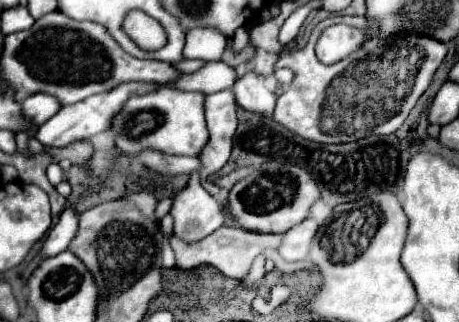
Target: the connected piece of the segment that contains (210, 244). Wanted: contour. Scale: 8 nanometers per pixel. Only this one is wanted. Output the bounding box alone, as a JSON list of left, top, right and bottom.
[169,225,283,279]

